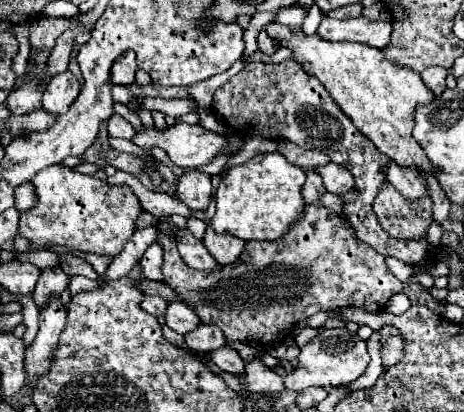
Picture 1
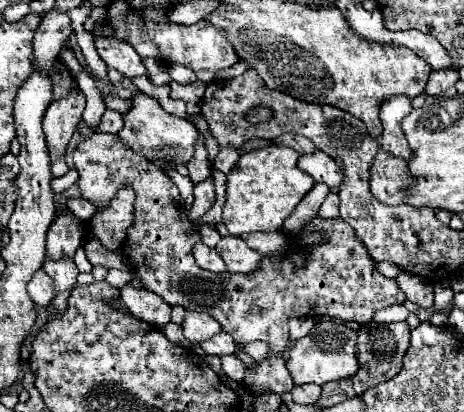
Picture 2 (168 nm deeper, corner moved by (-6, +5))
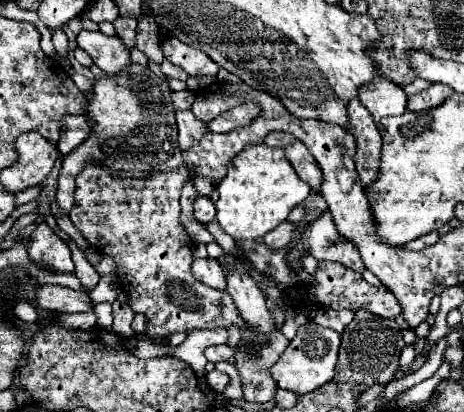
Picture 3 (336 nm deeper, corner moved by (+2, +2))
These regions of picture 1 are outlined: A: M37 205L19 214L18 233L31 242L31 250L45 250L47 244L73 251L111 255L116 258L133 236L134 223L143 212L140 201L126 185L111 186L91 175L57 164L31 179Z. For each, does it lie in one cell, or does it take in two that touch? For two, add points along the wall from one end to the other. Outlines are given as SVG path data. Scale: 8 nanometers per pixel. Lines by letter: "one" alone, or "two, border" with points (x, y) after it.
A: one

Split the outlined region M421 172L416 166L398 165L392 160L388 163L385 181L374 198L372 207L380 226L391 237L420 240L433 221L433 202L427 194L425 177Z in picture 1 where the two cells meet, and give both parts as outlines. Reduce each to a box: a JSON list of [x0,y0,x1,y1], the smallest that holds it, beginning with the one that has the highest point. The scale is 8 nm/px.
[[385,160,427,200],[372,180,433,240]]

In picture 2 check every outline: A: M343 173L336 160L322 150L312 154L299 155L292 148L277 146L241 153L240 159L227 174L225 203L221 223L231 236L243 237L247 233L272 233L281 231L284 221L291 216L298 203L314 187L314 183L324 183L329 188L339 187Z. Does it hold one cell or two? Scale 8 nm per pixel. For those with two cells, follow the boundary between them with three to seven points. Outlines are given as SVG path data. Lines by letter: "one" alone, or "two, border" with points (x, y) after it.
A: two, border (299, 155), (297, 165), (315, 182)

